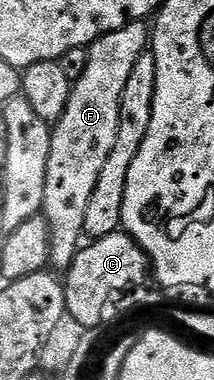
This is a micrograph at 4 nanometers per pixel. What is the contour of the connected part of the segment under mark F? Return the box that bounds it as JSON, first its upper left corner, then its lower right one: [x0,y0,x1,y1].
[42,21,150,272]

